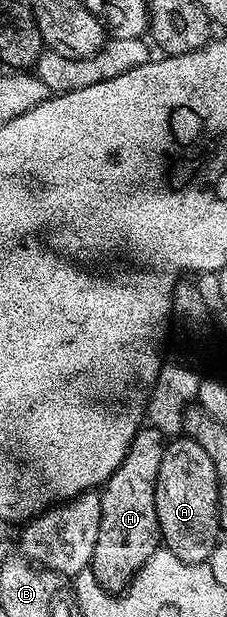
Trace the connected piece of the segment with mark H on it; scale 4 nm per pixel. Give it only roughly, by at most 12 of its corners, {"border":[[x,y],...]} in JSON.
{"border":[[144,425],[101,487],[89,568],[126,590],[160,549],[165,435]]}

